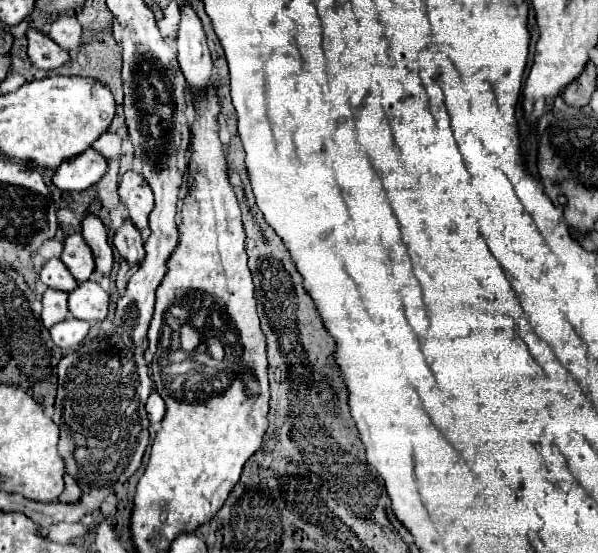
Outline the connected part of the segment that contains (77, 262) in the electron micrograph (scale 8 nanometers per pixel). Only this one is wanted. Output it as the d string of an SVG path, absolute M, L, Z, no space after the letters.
M73 232L65 238L65 250L61 254L61 260L65 262L65 266L69 268L69 272L75 276L79 284L89 280L91 272L95 270L91 248L85 244L79 232Z

